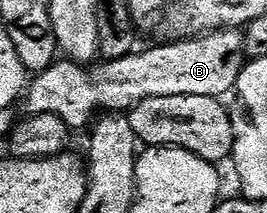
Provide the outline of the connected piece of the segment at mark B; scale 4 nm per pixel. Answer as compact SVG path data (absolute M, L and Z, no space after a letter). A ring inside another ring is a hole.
M225 29L210 31L206 35L195 38L181 38L179 41L168 43L165 47L148 47L135 53L114 59L100 61L95 65L81 65L67 57L39 72L36 79L27 84L23 96L25 112L28 115L54 113L54 117L62 117L69 129L76 127L87 128L101 113L127 113L142 101L154 97L214 97L220 99L224 94L235 88L240 71L244 68L246 56L244 53L244 37L239 30Z

